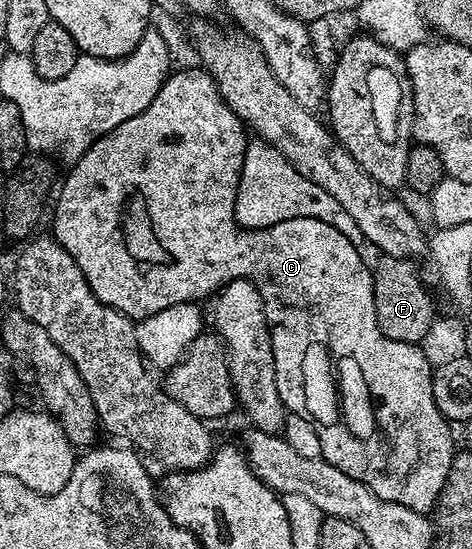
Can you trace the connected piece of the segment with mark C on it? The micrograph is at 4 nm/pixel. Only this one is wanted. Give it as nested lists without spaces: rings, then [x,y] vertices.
[[[204,68],[196,69],[174,69],[159,88],[155,100],[151,100],[151,104],[147,104],[147,108],[143,108],[139,116],[131,116],[131,120],[123,120],[119,128],[95,140],[80,160],[68,167],[69,175],[66,176],[62,186],[60,183],[55,194],[57,207],[53,210],[52,237],[56,238],[57,243],[75,260],[75,264],[79,264],[87,284],[90,285],[98,300],[132,320],[155,316],[155,312],[163,312],[163,308],[171,304],[197,302],[208,294],[216,295],[222,286],[226,286],[236,278],[246,278],[248,282],[253,282],[257,291],[261,293],[261,299],[265,305],[265,319],[269,325],[269,335],[275,356],[275,384],[279,388],[279,400],[283,400],[286,411],[295,416],[308,418],[312,422],[313,427],[319,432],[321,457],[335,464],[335,468],[367,484],[367,488],[371,488],[371,492],[375,492],[379,500],[391,500],[395,504],[403,504],[403,508],[411,508],[415,512],[428,515],[437,505],[437,498],[443,492],[443,484],[447,480],[447,472],[451,472],[451,460],[455,453],[453,434],[449,431],[452,430],[451,424],[435,404],[434,367],[429,366],[429,358],[421,351],[420,345],[391,340],[381,334],[375,316],[373,270],[361,259],[362,251],[358,246],[351,244],[342,232],[333,230],[332,227],[317,219],[302,218],[292,223],[293,242],[268,242],[267,239],[261,238],[265,236],[259,236],[258,231],[242,229],[238,225],[235,204],[247,143],[247,136],[245,136],[247,127],[240,118],[235,116],[235,112],[231,112],[231,108],[223,100],[209,71]]]

